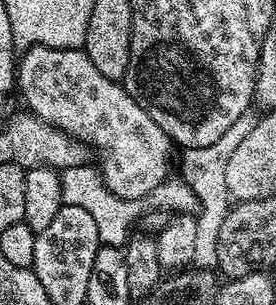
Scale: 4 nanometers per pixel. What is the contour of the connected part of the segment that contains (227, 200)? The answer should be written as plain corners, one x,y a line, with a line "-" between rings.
252,105
243,111
242,115
239,115
239,118
235,119
230,127
227,127
226,134
217,139
215,143
206,147
185,149
182,152
182,159
180,156
180,176
187,184
191,185
202,205
201,213
196,216
194,260
192,262
194,268
212,270
217,266
219,230
223,227
223,222
231,208
231,198
227,187
227,164
231,159
232,152
255,131
260,118
260,110

